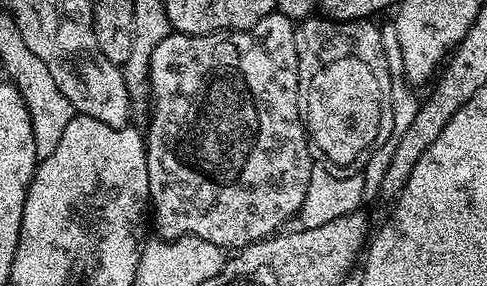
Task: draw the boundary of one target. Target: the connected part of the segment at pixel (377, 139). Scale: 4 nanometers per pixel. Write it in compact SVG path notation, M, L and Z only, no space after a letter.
M308 17L296 24L295 45L299 61L299 109L312 154L318 164L338 173L361 173L377 147L394 138L393 75L385 56L385 43L376 22L369 19Z

